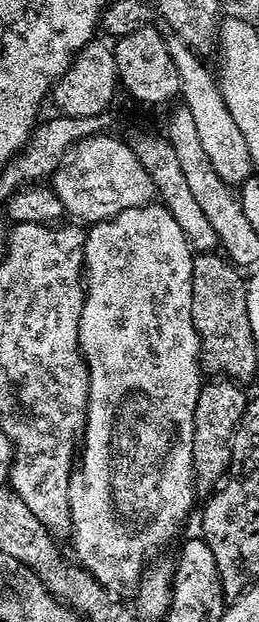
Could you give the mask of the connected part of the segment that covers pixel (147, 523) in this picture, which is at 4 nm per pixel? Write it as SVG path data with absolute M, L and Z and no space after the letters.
M150 202L138 208L128 208L115 214L110 220L98 220L88 225L85 233L85 301L79 318L79 346L89 371L89 401L85 411L85 431L79 444L79 463L69 473L69 509L71 510L72 555L81 567L90 572L103 587L132 589L145 573L147 565L156 557L156 552L168 540L173 539L181 523L189 516L195 497L193 480L192 434L196 399L203 385L201 366L201 343L191 318L191 274L195 252L188 238L179 230L169 209L160 202Z

